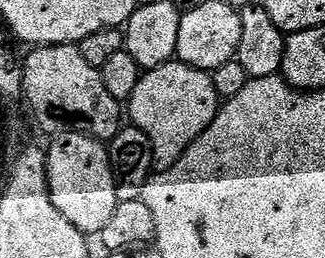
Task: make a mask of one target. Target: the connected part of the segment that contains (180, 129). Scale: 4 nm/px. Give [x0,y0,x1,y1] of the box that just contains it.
[128,59,220,171]

